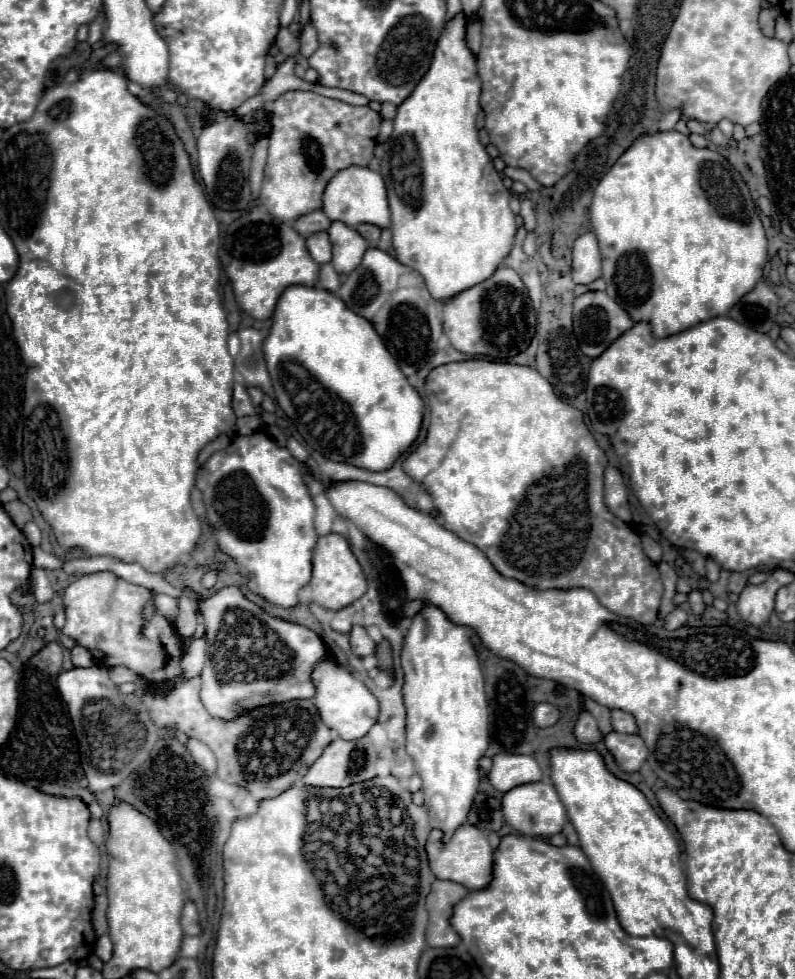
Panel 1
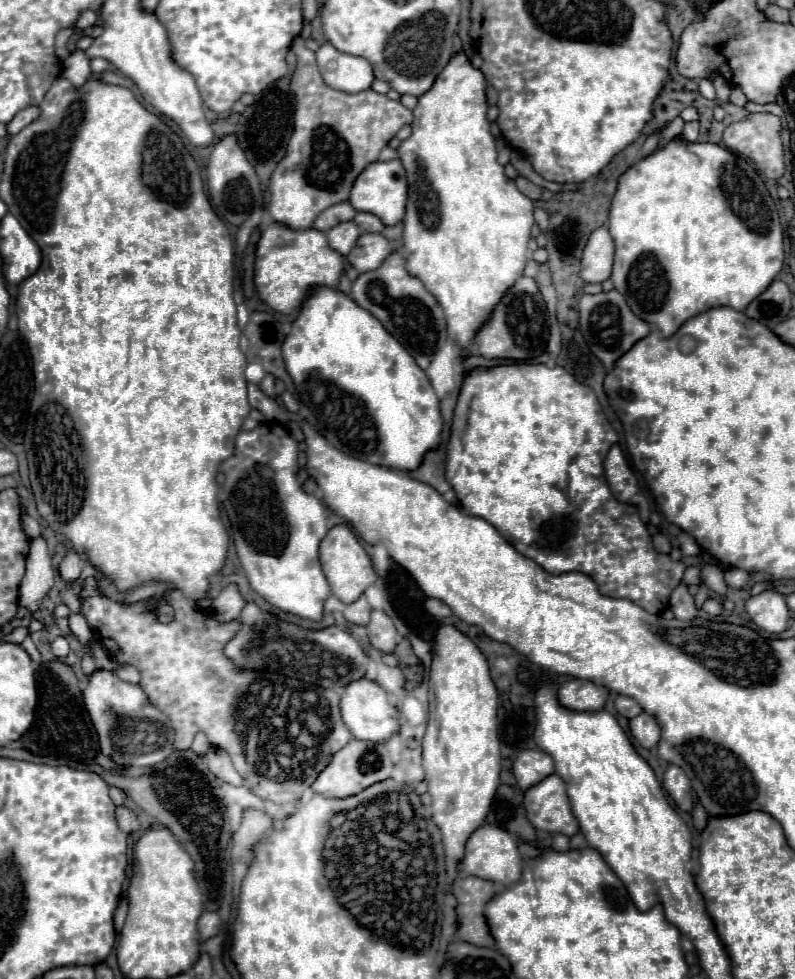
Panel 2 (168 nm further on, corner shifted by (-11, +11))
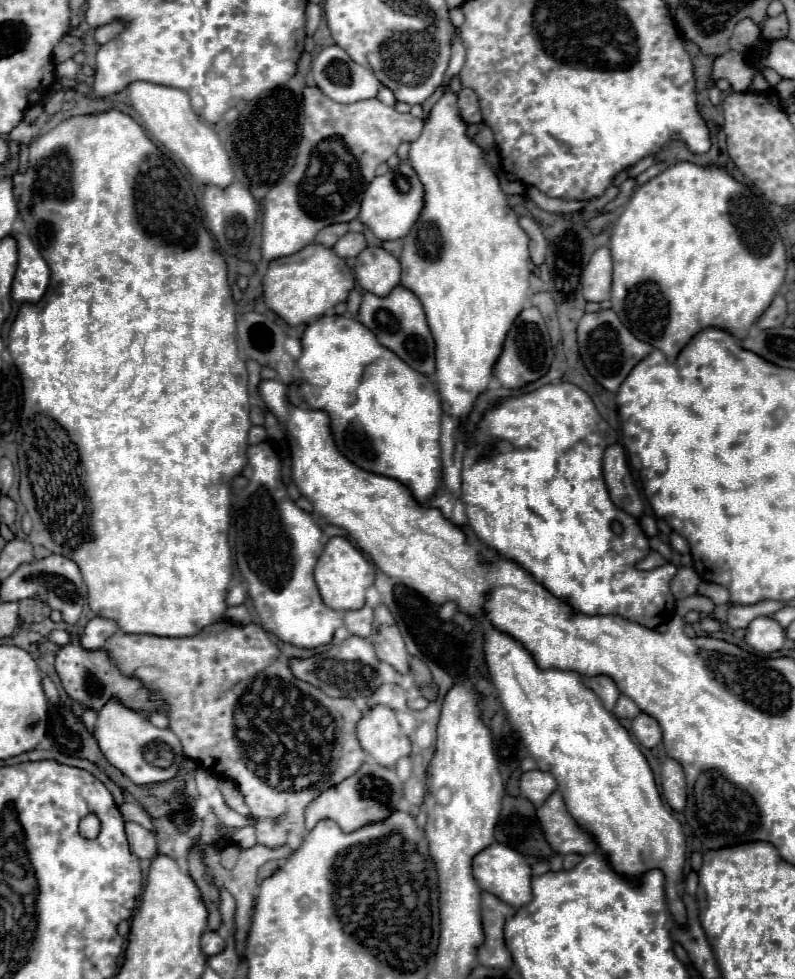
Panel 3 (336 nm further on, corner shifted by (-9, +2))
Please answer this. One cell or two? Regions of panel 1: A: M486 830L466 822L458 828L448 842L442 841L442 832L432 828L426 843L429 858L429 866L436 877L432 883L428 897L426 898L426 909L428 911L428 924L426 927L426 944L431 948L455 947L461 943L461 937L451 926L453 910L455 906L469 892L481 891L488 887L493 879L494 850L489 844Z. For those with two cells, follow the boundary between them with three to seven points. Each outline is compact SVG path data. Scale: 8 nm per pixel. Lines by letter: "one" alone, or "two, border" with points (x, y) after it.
A: two, border (436, 879), (458, 882), (470, 891)

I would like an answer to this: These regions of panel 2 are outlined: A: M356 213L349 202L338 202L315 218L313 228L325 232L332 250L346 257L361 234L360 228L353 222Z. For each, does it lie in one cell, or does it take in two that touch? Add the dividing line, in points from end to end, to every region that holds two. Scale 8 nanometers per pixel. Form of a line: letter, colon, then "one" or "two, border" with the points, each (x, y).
A: two, border (352, 221), (342, 221), (324, 231)

